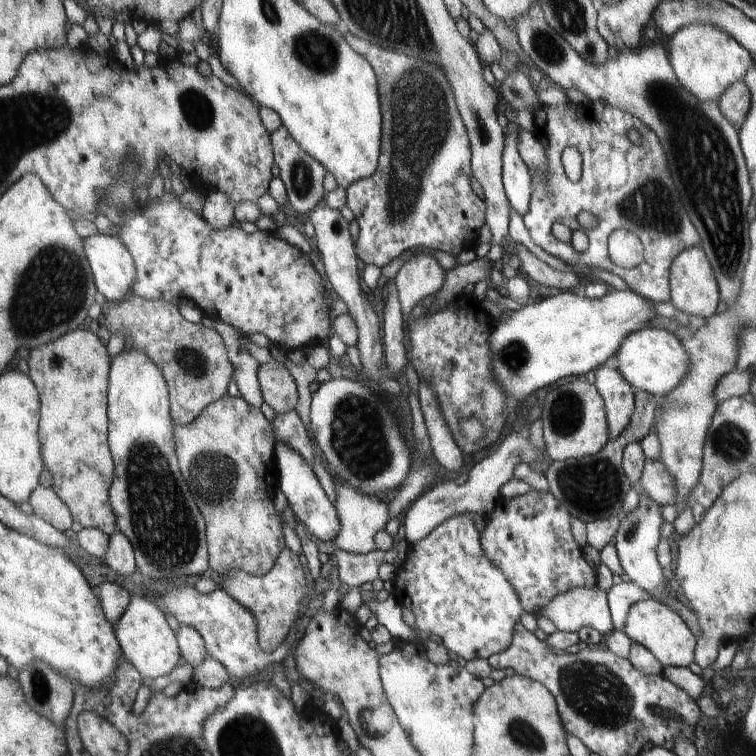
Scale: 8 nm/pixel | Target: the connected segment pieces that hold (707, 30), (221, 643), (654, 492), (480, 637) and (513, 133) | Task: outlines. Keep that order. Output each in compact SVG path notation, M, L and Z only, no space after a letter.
M691 24L678 29L667 40L668 60L682 88L703 103L713 103L724 94L732 83L742 81L744 74L753 64L753 55L728 36L721 28L711 24Z
M180 584L172 590L157 597L154 604L162 614L171 614L180 626L195 628L205 642L205 647L214 660L217 660L228 672L230 682L234 687L242 678L252 676L253 678L262 674L263 670L273 663L280 663L286 656L287 643L284 641L280 647L271 654L266 654L258 644L258 625L251 612L248 612L242 603L234 600L220 587L208 594L196 590L194 586Z
M661 459L645 461L642 478L636 488L650 496L650 500L654 500L656 504L676 504L678 500L676 484Z
M468 513L447 518L426 538L409 544L406 558L397 568L392 581L392 595L396 595L411 607L417 627L426 634L439 636L447 650L452 650L467 661L487 659L510 648L514 626L524 614L518 594L514 592L508 578L482 552L480 533Z
M509 126L504 133L504 150L502 150L503 187L512 208L524 216L531 204L531 172L518 152L518 132L521 128Z

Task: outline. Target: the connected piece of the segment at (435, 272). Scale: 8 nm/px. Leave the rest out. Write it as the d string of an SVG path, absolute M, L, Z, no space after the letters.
M422 248L399 269L394 284L398 290L401 312L407 316L418 302L442 290L446 270L431 254L432 250Z

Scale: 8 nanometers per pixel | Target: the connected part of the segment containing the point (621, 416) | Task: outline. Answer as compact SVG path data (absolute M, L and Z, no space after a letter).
M604 365L594 372L595 386L605 404L609 440L614 440L626 430L634 414L633 387L622 378L616 368Z

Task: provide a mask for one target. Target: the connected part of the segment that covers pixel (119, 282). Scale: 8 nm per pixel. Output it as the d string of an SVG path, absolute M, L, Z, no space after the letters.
M116 235L89 236L82 239L97 291L108 304L121 301L132 292L136 266L134 258Z

